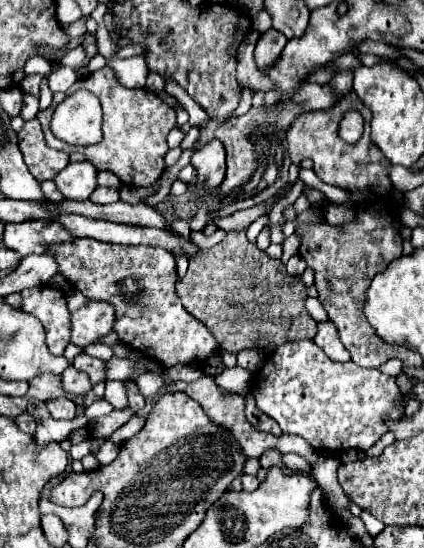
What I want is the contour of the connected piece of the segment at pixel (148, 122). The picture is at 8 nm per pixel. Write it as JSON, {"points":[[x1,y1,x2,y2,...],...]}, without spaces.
{"points":[[103,67,93,71,85,79,77,79,77,85,69,89,69,95,77,89,89,89,95,93,103,107,103,139,97,145,77,147,99,171,113,171,123,185,129,187,155,187,165,171,167,135,177,125,175,109,163,103,149,89,129,89,119,83,113,69]]}

